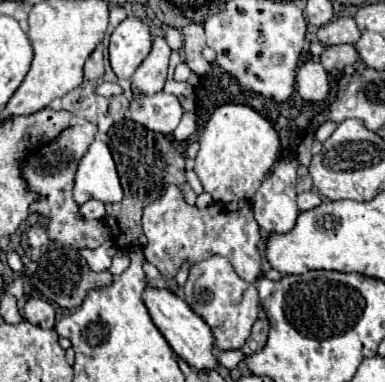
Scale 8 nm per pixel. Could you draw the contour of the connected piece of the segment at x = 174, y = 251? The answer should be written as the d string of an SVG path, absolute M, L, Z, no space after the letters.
M171 184L159 200L143 210L143 232L147 236L143 254L161 272L163 278L175 276L183 260L191 260L193 264L197 264L215 254L229 258L235 272L247 282L255 282L263 274L261 230L255 222L251 202L247 198L241 198L237 204L211 204L209 208L199 210L185 204L179 188Z

